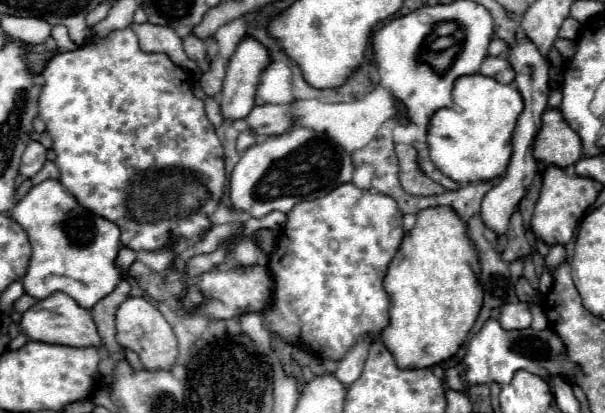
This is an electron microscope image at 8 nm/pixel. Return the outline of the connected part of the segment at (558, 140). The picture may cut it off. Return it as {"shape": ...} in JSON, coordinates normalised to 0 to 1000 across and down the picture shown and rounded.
{"shape":[[[922,264],[899,269],[896,312],[883,346],[883,380],[926,409],[942,409],[962,380],[962,341]]]}

